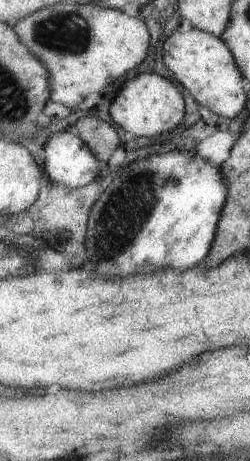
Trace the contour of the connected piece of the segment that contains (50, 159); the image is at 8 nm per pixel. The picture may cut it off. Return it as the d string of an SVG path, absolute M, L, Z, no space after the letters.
M69 131L55 133L45 145L43 169L53 183L67 189L83 189L93 185L99 175L101 159L83 141L83 137Z

